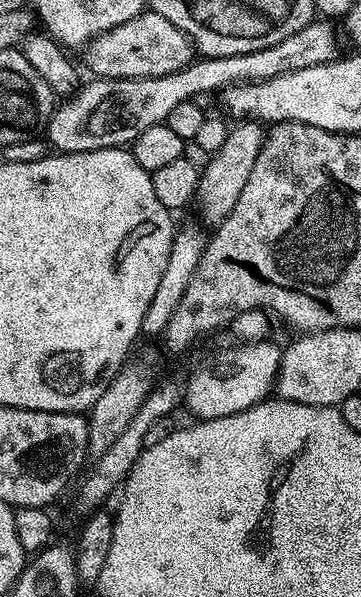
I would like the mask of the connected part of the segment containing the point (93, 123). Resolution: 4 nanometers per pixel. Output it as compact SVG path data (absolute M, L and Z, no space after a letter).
M313 19L309 25L302 27L302 31L286 35L282 43L242 55L196 59L191 65L170 75L138 79L92 79L89 85L81 84L78 91L53 108L46 126L47 144L57 153L128 147L134 139L138 139L138 135L142 135L142 131L146 131L146 127L165 124L170 111L174 111L178 103L191 101L197 94L210 92L216 95L220 93L219 89L227 91L234 85L253 85L255 81L274 79L290 71L302 71L306 67L335 61L338 52L332 25L333 22L328 19Z

